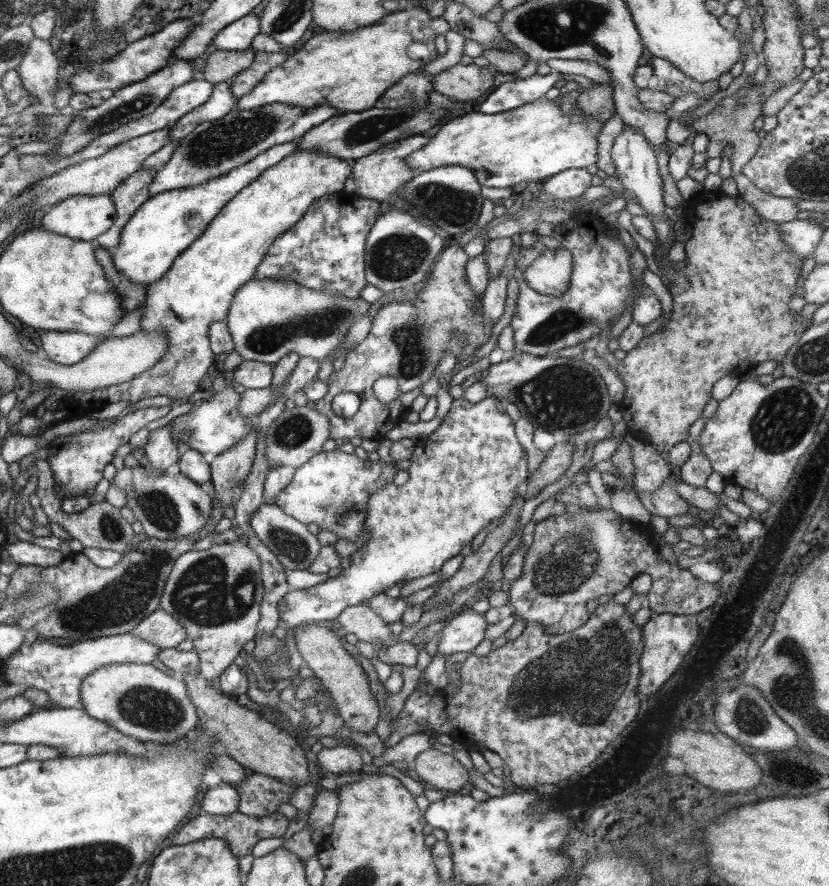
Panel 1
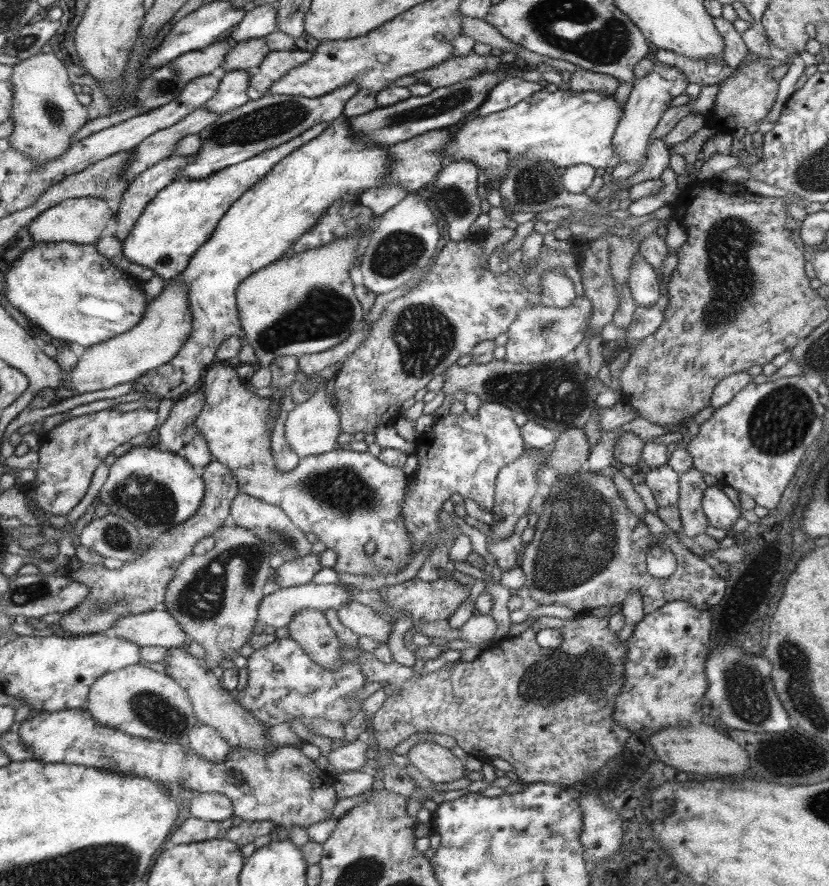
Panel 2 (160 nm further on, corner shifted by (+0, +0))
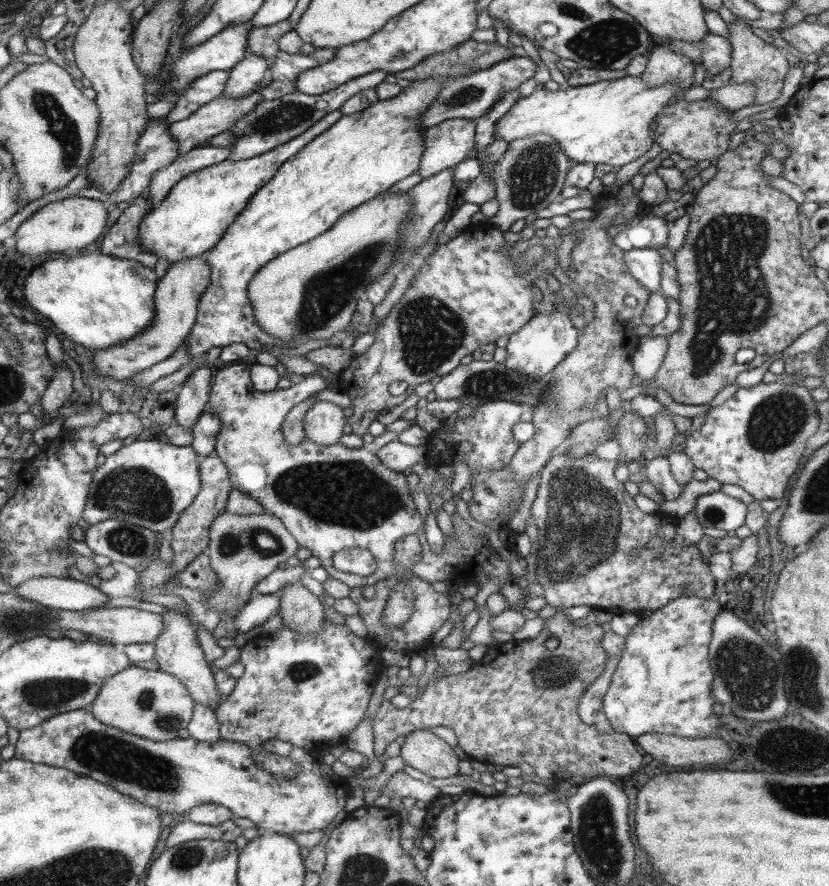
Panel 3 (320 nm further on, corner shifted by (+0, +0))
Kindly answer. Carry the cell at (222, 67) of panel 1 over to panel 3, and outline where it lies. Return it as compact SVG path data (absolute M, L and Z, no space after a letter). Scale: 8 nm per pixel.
M288 19L277 22L272 26L254 27L247 36L247 52L265 56L269 62L274 62L274 57L281 51L279 47L280 37L293 30Z

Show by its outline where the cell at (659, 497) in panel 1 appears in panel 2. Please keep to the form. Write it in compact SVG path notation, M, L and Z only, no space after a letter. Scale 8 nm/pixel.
M667 465L648 470L643 482L649 486L658 507L677 504L680 475Z

